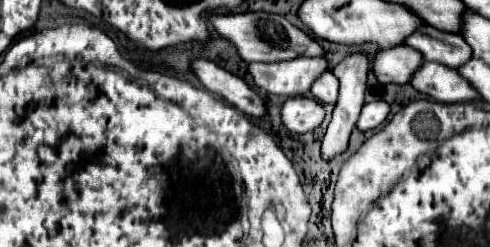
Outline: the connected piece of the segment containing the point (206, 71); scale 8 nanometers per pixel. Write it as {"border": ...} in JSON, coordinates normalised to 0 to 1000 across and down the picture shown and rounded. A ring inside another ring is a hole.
{"border":[[[396,239],[392,279],[424,368],[449,385],[453,401],[461,401],[469,425],[478,425],[494,457],[502,457],[510,474],[543,466],[543,417],[531,401],[531,385],[522,368],[514,368],[502,344],[498,320],[457,287],[453,271],[445,271],[441,255],[433,255],[424,239]]]}

